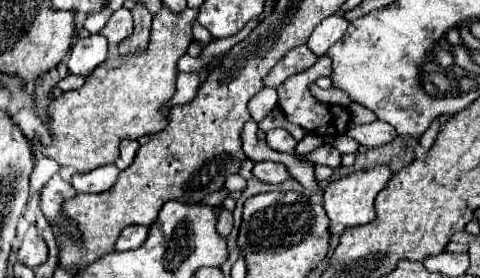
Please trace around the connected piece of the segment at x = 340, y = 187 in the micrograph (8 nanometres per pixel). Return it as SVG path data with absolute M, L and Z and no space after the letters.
M378 164L378 166L370 166L366 170L358 170L358 172L350 172L342 178L332 180L326 188L324 188L324 210L330 218L330 224L338 224L338 226L362 226L368 224L376 218L376 196L378 192L386 186L386 182L392 178L392 170L386 164Z

